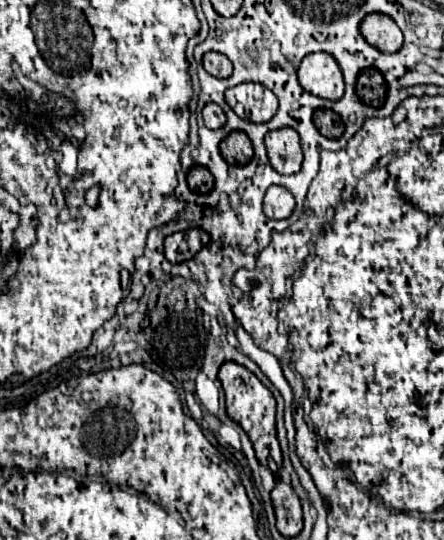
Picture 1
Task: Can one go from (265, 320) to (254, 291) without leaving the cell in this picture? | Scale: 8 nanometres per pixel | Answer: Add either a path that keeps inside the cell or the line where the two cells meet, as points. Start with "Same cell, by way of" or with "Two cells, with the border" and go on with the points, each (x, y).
Same cell, by way of (264, 305)

